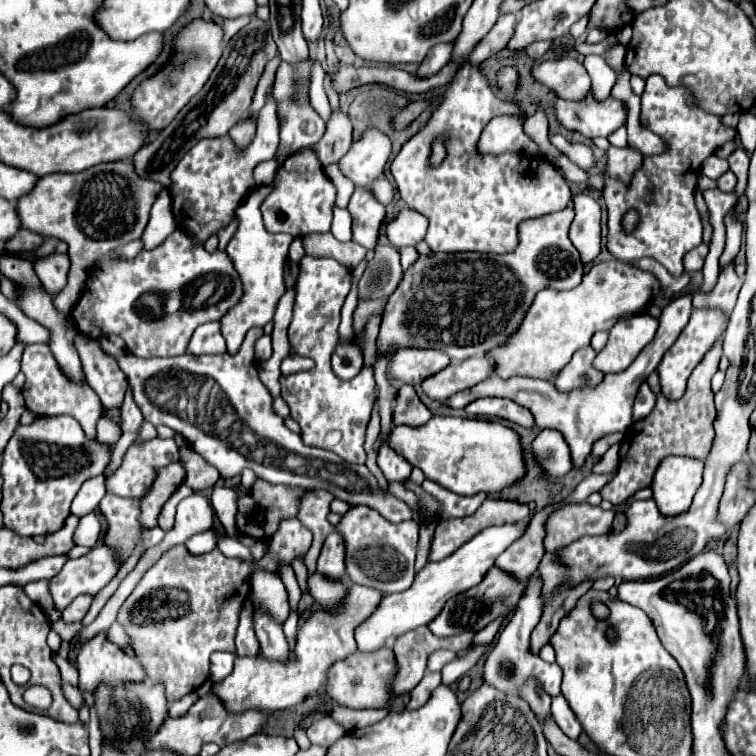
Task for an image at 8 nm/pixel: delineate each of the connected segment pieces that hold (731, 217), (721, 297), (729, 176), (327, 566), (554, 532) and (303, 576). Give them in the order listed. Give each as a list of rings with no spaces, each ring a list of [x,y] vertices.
[[[735,207],[725,215],[725,227],[727,227],[727,245],[725,251],[721,255],[721,265],[729,263],[729,259],[733,259],[741,247],[741,231],[743,231],[743,219],[735,213]]]
[[[731,261],[729,265],[725,265],[719,271],[717,283],[711,291],[703,293],[703,297],[693,297],[695,307],[721,307],[727,315],[731,315],[733,303],[737,301],[737,293],[743,283],[743,279],[735,273],[733,265],[735,265],[735,261]]]
[[[731,171],[723,173],[723,175],[717,179],[717,187],[719,187],[721,191],[727,191],[727,193],[735,189],[735,183],[737,183],[737,179],[735,179],[735,175],[733,175]]]
[[[333,531],[321,549],[319,561],[317,561],[317,571],[329,577],[343,577],[345,573],[345,539],[339,531]]]
[[[565,503],[553,509],[545,521],[545,551],[555,551],[579,539],[581,535],[603,535],[613,529],[613,511],[585,503]]]
[[[303,557],[297,559],[297,563],[293,563],[293,571],[295,571],[295,577],[299,581],[299,587],[303,593],[307,593],[307,569],[303,565]]]

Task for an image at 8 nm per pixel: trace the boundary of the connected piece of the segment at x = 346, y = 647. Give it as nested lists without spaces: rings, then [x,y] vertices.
[[[351,585],[349,595],[339,611],[335,613],[319,611],[299,627],[299,637],[295,647],[297,661],[287,661],[283,665],[283,663],[269,663],[269,659],[263,659],[263,655],[237,657],[231,675],[221,679],[219,685],[213,685],[211,693],[223,701],[223,707],[227,709],[229,715],[243,715],[251,709],[281,711],[305,701],[307,695],[317,693],[321,691],[321,687],[325,687],[325,671],[335,661],[345,659],[347,655],[357,651],[353,631],[361,621],[367,619],[367,615],[371,615],[377,609],[381,597],[383,595],[379,591]]]

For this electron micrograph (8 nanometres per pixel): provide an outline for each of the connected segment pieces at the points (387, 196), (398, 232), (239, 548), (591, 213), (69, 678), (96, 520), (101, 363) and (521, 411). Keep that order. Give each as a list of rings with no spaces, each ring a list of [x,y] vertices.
[[[379,177],[379,179],[373,181],[369,187],[371,187],[371,191],[373,191],[371,195],[377,197],[381,205],[389,205],[389,201],[393,199],[393,195],[391,195],[389,189],[393,189],[393,185],[391,185],[391,181],[389,181],[387,177]]]
[[[403,209],[385,225],[385,235],[393,247],[417,245],[425,237],[427,223],[425,215],[413,209]]]
[[[215,523],[215,525],[211,527],[211,531],[215,531],[215,535],[217,535],[217,549],[223,551],[223,555],[239,557],[239,559],[245,559],[245,561],[255,563],[255,561],[251,559],[251,555],[249,555],[249,547],[245,547],[243,543],[239,543],[237,537],[227,535],[227,533],[219,527],[219,523]]]
[[[583,193],[573,195],[573,207],[575,219],[569,239],[579,251],[583,265],[589,265],[601,253],[601,207],[593,197]]]
[[[52,653],[52,660],[59,667],[63,683],[77,687],[79,683],[79,675],[76,667],[71,665],[67,659],[61,657],[58,653]]]
[[[91,511],[87,513],[79,527],[77,527],[77,545],[87,545],[87,547],[93,547],[97,543],[97,539],[101,537],[101,531],[103,531],[103,517],[99,511]]]
[[[75,335],[73,339],[75,349],[83,361],[85,373],[87,373],[87,383],[89,387],[99,395],[101,403],[107,409],[121,407],[123,397],[125,397],[125,387],[127,387],[127,377],[117,365],[115,357],[107,355],[97,339],[89,339],[85,335]]]
[[[483,397],[475,399],[465,407],[467,415],[491,415],[491,417],[501,417],[511,423],[517,423],[521,427],[533,427],[533,415],[529,409],[513,403],[511,399],[505,397]]]

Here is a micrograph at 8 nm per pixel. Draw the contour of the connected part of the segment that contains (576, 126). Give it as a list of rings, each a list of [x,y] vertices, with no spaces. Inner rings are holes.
[[[591,91],[581,101],[555,99],[553,111],[561,127],[577,131],[587,139],[609,137],[627,121],[627,113],[623,111],[621,101],[613,99],[611,95],[603,101],[597,101]]]

